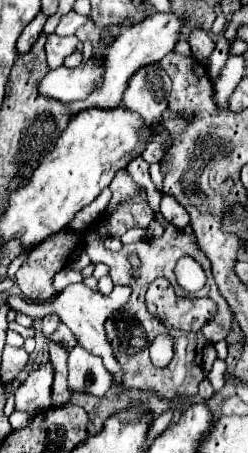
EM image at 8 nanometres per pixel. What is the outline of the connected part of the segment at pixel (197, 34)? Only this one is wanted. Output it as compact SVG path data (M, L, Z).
M194 30L194 32L190 34L188 42L190 42L190 46L192 46L192 56L194 56L194 60L200 62L202 66L206 66L210 54L212 54L212 50L214 50L212 38L210 38L204 30Z

